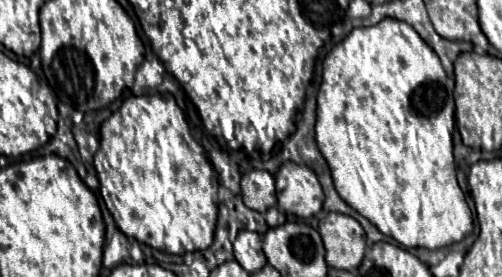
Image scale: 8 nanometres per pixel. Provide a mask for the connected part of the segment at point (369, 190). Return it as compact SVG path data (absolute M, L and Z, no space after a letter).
M382 19L370 27L356 27L352 29L324 59L322 63L322 85L318 91L318 107L316 107L316 143L320 153L324 155L334 187L338 195L360 215L364 215L372 225L376 225L384 235L394 237L404 247L424 247L424 249L440 249L452 243L462 241L474 229L470 207L464 199L464 193L456 181L456 163L452 155L452 133L454 133L454 99L452 93L446 89L446 73L440 63L440 57L428 47L420 35L416 35L414 27L398 21L398 19Z

